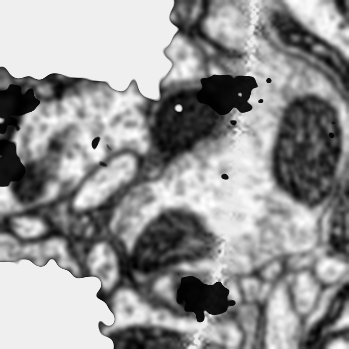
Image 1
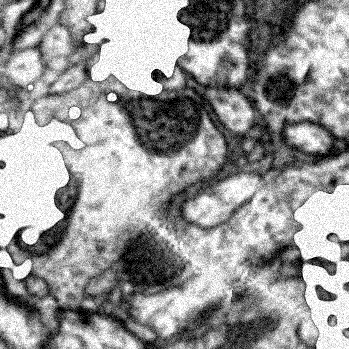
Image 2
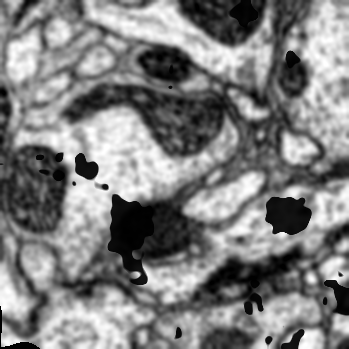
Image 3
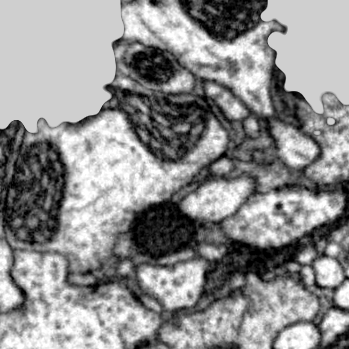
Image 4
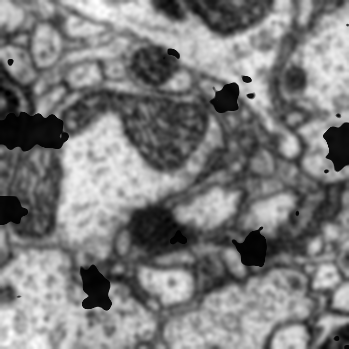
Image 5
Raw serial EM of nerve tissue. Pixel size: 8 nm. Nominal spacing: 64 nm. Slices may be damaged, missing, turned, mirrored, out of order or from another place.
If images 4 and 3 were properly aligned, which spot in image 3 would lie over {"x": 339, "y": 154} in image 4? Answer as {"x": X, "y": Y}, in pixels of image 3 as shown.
{"x": 333, "y": 150}

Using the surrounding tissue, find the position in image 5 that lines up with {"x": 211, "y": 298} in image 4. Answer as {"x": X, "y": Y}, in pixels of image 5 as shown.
{"x": 211, "y": 297}

